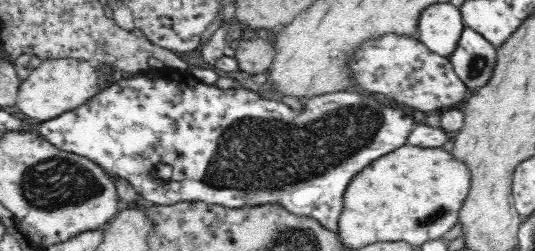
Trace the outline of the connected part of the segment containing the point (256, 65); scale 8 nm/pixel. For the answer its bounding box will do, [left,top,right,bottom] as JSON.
[234,34,275,76]

